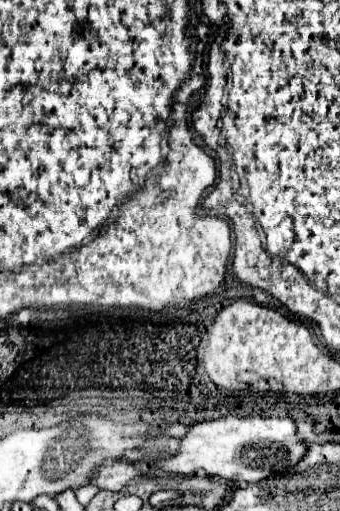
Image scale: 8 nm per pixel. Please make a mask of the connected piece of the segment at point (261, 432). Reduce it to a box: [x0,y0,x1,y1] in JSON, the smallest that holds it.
[157,416,307,482]

